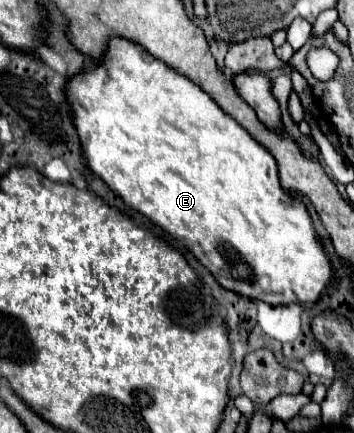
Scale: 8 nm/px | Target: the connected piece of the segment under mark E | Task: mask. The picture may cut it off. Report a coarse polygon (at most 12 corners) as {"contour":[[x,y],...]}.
{"contour":[[113,36],[65,98],[87,168],[223,288],[333,280],[275,158]]}

